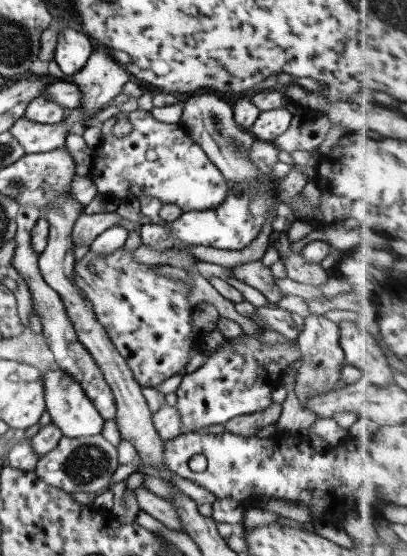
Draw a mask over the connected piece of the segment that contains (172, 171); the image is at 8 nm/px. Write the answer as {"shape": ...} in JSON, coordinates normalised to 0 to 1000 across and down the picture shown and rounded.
{"shape":[[[337,196],[307,207],[327,236],[312,245],[278,241],[278,225],[290,210],[273,210],[251,221],[251,257],[229,268],[226,308],[219,315],[238,335],[241,347],[268,354],[280,365],[305,356],[381,354],[400,367],[430,367],[452,381],[528,376],[565,344],[568,331],[550,311],[523,293],[440,221],[400,221],[376,212],[366,200]]]}

